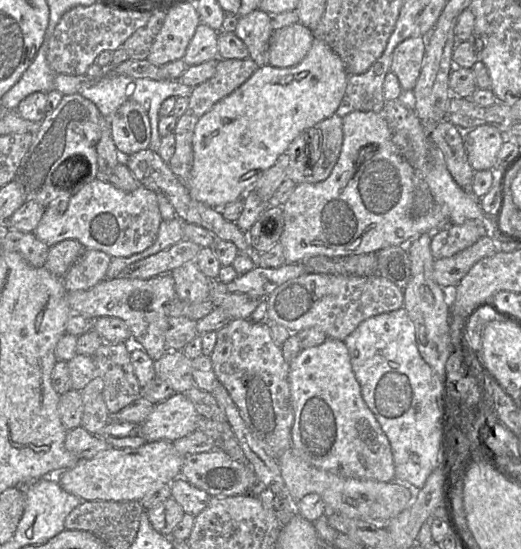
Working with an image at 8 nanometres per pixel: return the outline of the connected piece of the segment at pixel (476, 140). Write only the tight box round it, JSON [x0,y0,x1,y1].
[464,125,505,172]

